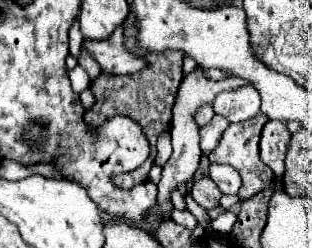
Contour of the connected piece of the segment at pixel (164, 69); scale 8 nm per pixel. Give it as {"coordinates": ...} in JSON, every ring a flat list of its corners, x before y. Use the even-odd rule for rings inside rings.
{"coordinates":[[142,52,140,56,146,62,146,68,142,68,136,74,128,76,110,76,110,74,100,74,92,82,92,92,96,96,96,104,92,110,84,114,84,120,88,120,88,126,100,126,108,120,108,116,124,114,132,118,134,122,140,124,142,132,146,134,150,148,152,148,152,164,156,160,156,142,158,136,164,134,170,128,170,118,172,118,172,106,174,98,180,86,180,80,184,76,182,72,182,58,180,52,164,52,164,56,156,56,154,52]]}

